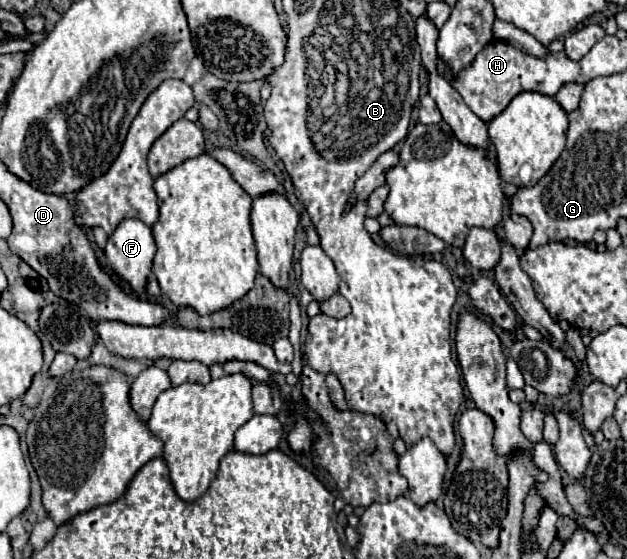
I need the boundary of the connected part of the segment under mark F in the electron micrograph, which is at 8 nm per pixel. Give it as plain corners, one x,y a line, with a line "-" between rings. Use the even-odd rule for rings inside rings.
137,218
121,220
107,240
105,256
109,266
125,278
135,292
143,292
155,256
151,228

